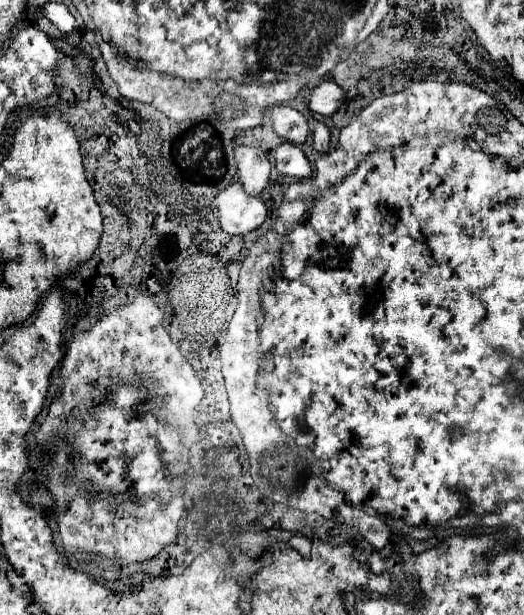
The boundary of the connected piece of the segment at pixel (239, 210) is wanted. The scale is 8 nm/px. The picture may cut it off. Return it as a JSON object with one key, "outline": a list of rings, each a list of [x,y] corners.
{"outline":[[[232,183],[230,187],[226,187],[224,191],[220,191],[216,195],[216,207],[218,207],[218,213],[220,213],[220,225],[226,233],[230,235],[244,235],[244,233],[250,233],[254,229],[258,229],[264,219],[266,219],[266,205],[262,203],[260,197],[250,197],[242,191],[242,185],[240,183]]]}

